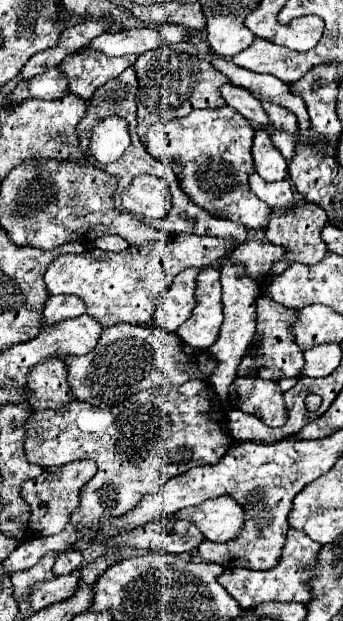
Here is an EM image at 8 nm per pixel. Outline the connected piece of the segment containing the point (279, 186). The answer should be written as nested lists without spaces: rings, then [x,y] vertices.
[[[253,172],[249,176],[249,186],[255,192],[255,196],[259,200],[263,200],[267,206],[271,206],[273,210],[285,210],[293,204],[291,184],[287,180],[279,180],[279,182],[269,184],[257,172]]]

